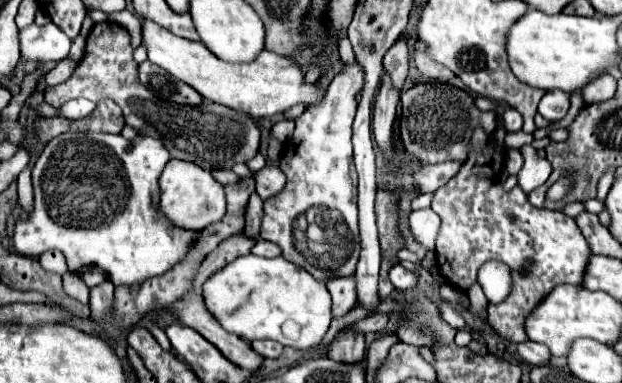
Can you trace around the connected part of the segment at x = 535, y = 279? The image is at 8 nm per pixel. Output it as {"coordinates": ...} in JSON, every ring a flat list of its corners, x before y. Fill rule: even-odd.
{"coordinates":[[477,126,469,142,469,158,447,182,447,186,439,188,433,196,431,208,441,218,435,254,439,274,457,290,467,290,473,286,477,282,479,268,487,260,499,260,507,264,511,268,513,290,501,304,489,304,487,324,509,342,525,342,525,314,529,314,529,310,533,310,533,306,541,302,541,298,549,294,553,286,563,282,581,284,585,262,591,256,591,250,571,216,531,206,519,186,513,190,503,188,499,176,505,160,505,148,489,140,489,134],[487,146,491,146,491,162,483,158]]}

